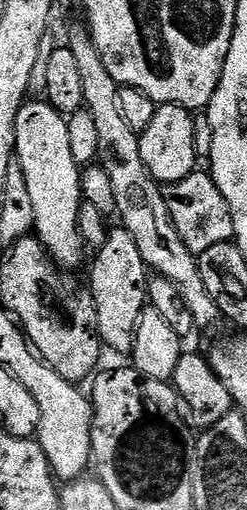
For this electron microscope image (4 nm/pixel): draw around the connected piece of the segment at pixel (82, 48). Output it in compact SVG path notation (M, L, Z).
M88 29L73 30L69 34L67 49L79 63L79 77L83 80L84 109L95 120L95 132L99 132L100 166L107 172L111 180L111 188L115 192L117 214L121 218L120 225L135 240L139 248L139 256L143 256L145 265L154 275L171 280L177 286L177 291L183 296L187 308L193 314L194 323L198 327L209 326L218 321L217 305L211 300L207 288L203 288L203 276L199 276L197 260L187 244L179 236L171 216L167 212L167 204L162 187L150 176L149 170L143 164L141 155L141 139L123 121L123 112L119 112L118 85L107 72L99 52L89 37Z

